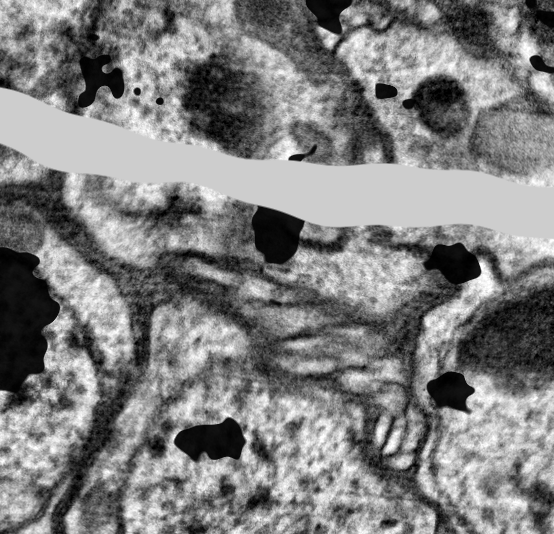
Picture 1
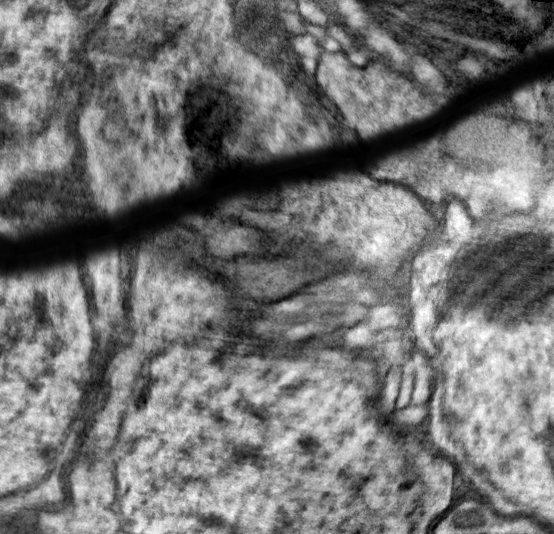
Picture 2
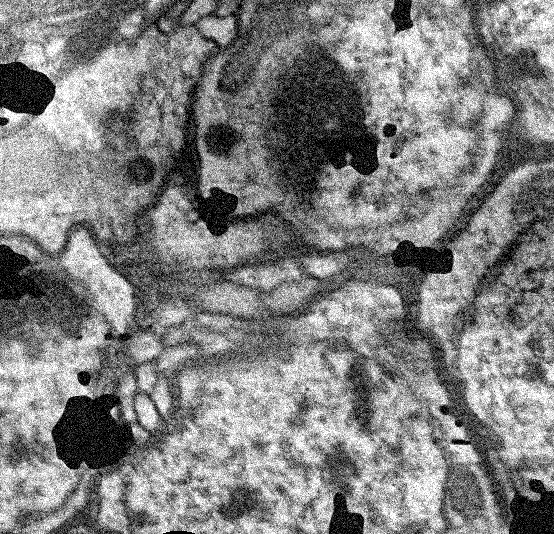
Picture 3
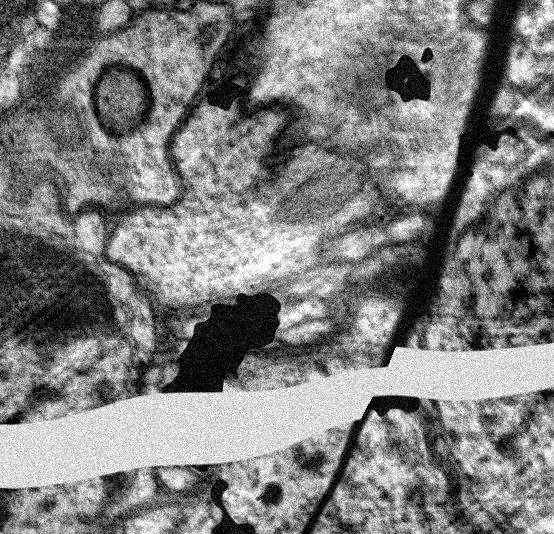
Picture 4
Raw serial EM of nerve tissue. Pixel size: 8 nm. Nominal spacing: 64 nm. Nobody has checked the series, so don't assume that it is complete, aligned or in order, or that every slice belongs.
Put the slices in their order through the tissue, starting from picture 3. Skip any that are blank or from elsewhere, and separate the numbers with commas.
3, 1, 2, 4

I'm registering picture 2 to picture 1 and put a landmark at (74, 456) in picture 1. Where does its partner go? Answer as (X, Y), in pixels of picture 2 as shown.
(73, 410)

